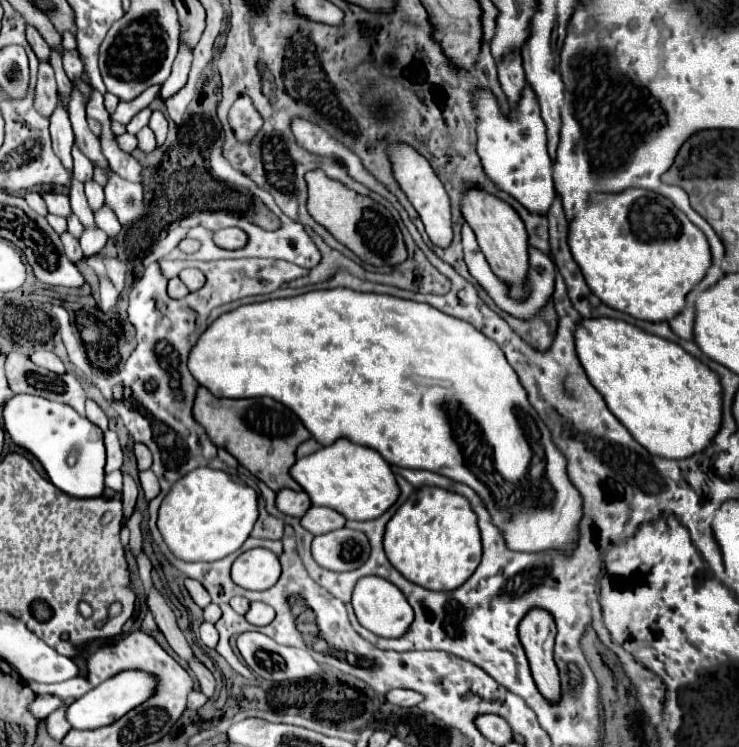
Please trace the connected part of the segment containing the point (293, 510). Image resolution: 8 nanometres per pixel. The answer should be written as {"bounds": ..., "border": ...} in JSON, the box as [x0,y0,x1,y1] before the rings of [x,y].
{"bounds":[277,490,311,518],"border":[[[279,490],[277,492],[277,508],[283,514],[289,516],[297,516],[301,518],[309,508],[311,508],[311,498],[307,498],[307,492],[297,492],[297,490]]]}

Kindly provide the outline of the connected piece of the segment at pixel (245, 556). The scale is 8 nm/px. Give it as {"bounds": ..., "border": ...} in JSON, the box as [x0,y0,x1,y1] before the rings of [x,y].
{"bounds":[231,548,281,590],"border":[[[253,548],[243,552],[231,568],[231,578],[237,586],[247,590],[267,590],[281,576],[277,556],[267,548]]]}

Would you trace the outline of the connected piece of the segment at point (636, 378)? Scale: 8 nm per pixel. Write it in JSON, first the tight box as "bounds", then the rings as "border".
{"bounds":[575,318,723,460],"border":[[[589,318],[577,324],[575,346],[581,366],[585,368],[591,384],[603,394],[615,418],[643,448],[649,450],[649,454],[669,460],[683,460],[703,452],[703,448],[707,448],[711,444],[711,438],[715,438],[715,434],[719,432],[723,414],[723,392],[719,376],[701,360],[685,352],[679,344],[647,334],[623,320]]]}

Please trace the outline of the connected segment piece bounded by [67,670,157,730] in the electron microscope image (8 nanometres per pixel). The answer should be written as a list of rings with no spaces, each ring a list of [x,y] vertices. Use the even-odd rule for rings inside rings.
[[[123,670],[115,676],[111,676],[109,680],[105,680],[103,684],[95,686],[93,690],[89,690],[85,696],[77,698],[67,708],[67,720],[71,722],[73,728],[79,728],[79,730],[109,726],[115,720],[119,720],[121,716],[125,716],[129,710],[133,710],[135,706],[141,706],[147,698],[151,698],[155,694],[155,690],[157,690],[155,674],[147,674],[147,672],[139,672],[139,670]]]

